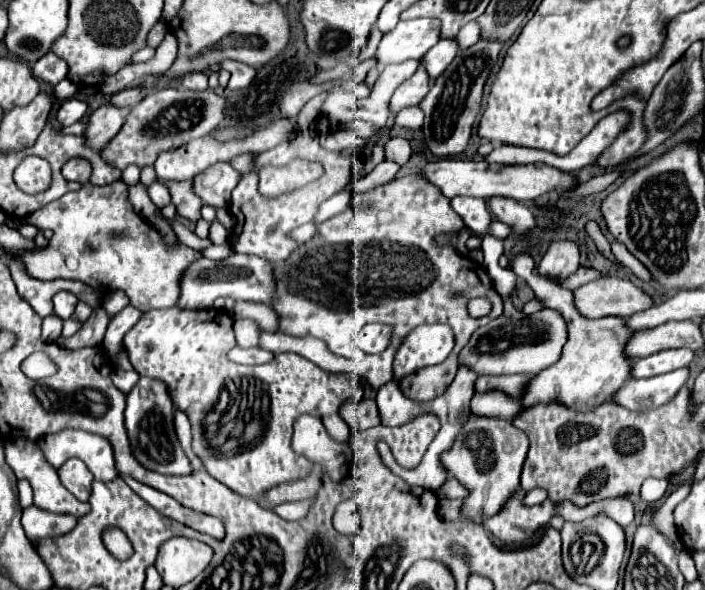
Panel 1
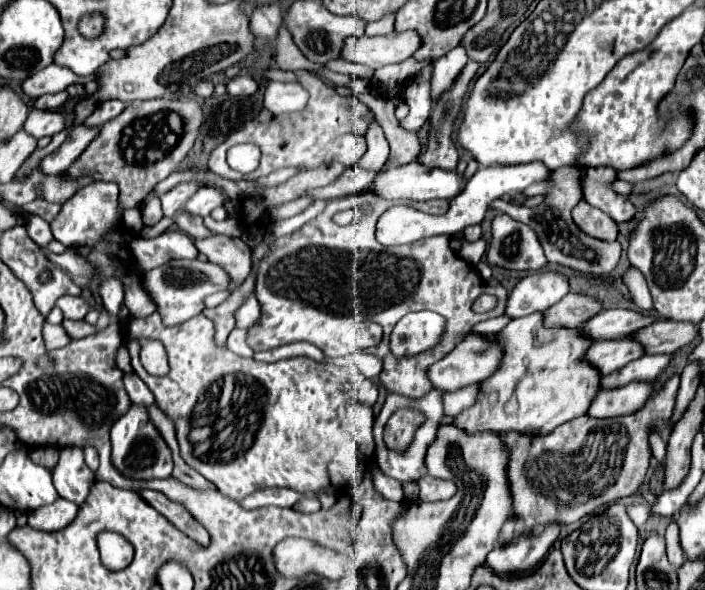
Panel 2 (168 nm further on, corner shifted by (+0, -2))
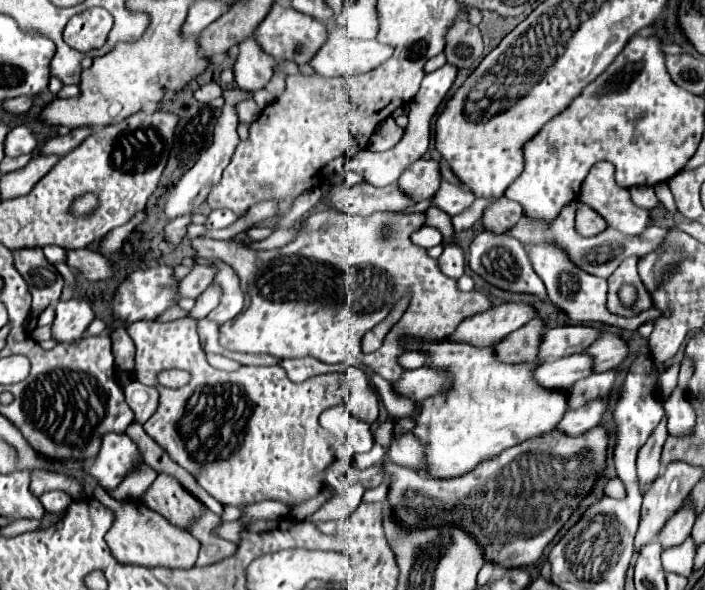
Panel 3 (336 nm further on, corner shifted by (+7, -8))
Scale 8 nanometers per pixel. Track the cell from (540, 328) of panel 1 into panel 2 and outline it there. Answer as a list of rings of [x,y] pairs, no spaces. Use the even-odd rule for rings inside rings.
[[[471,334],[461,340],[445,358],[429,366],[427,376],[433,388],[453,392],[489,378],[489,374],[493,374],[497,368],[497,358],[501,358],[501,352],[493,350],[485,338],[489,336]]]

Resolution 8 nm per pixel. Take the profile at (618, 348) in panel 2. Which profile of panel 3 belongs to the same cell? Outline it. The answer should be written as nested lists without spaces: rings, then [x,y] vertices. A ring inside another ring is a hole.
[[[586,354],[566,356],[562,360],[540,364],[536,368],[534,376],[540,386],[552,388],[552,390],[562,390],[562,388],[570,388],[574,382],[584,380],[586,376],[594,374],[592,362],[594,360],[590,360],[590,356],[586,356]]]

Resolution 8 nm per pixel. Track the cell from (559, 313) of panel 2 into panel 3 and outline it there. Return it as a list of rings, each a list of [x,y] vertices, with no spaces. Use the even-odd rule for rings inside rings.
[[[534,318],[522,328],[514,330],[502,342],[496,344],[496,354],[502,362],[532,362],[538,354],[538,344],[542,342],[542,332],[546,332],[546,322],[542,318]]]

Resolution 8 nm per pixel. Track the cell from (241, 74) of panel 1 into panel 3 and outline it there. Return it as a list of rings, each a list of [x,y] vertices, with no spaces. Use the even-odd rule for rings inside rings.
[[[252,98],[238,102],[236,104],[236,112],[238,112],[240,122],[248,122],[248,124],[252,124],[260,116],[260,108],[256,106],[256,102]]]

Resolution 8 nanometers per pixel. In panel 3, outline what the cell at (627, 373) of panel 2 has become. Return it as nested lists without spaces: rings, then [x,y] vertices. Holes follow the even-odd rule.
[[[608,370],[608,372],[600,372],[600,374],[594,374],[594,376],[588,376],[580,382],[576,382],[572,388],[568,388],[568,406],[572,410],[576,410],[582,404],[586,404],[598,396],[600,398],[608,396],[618,374],[620,374],[618,370]]]

